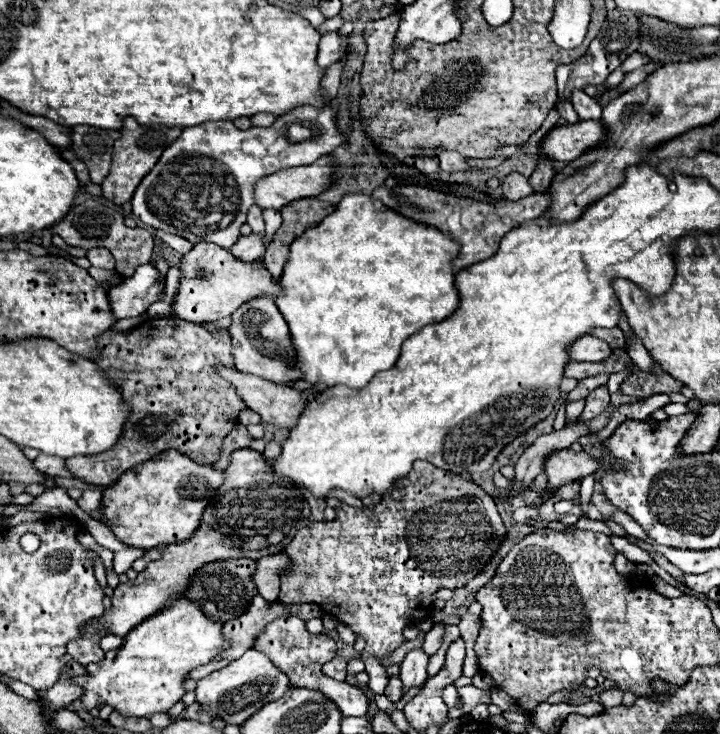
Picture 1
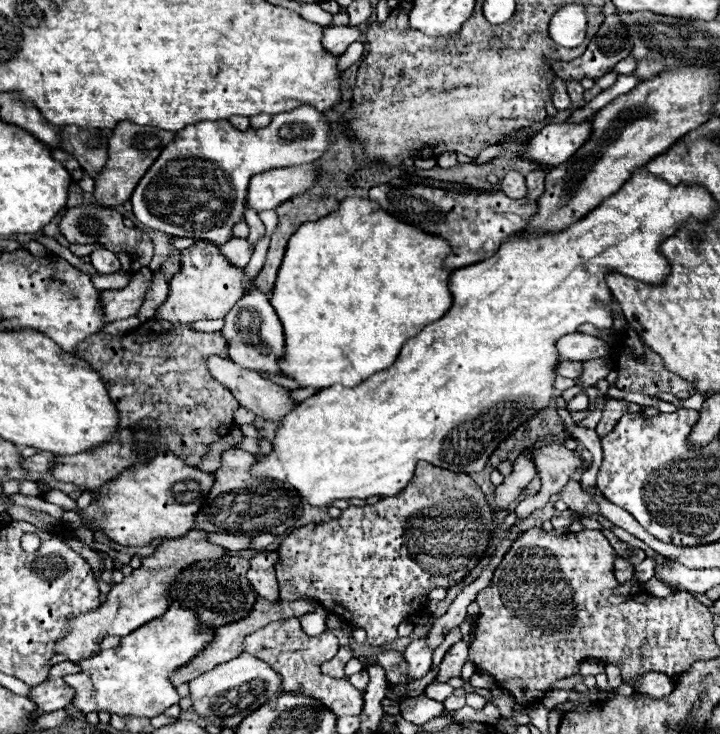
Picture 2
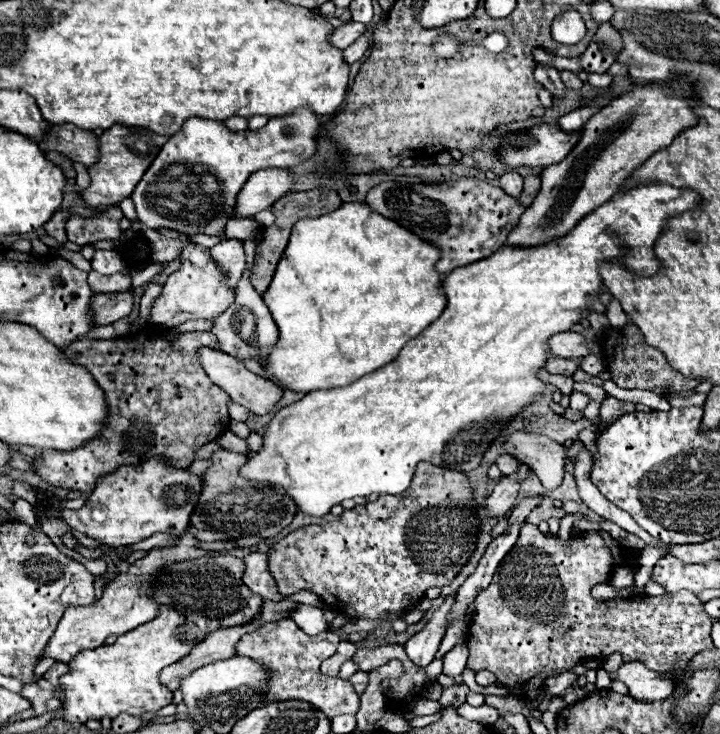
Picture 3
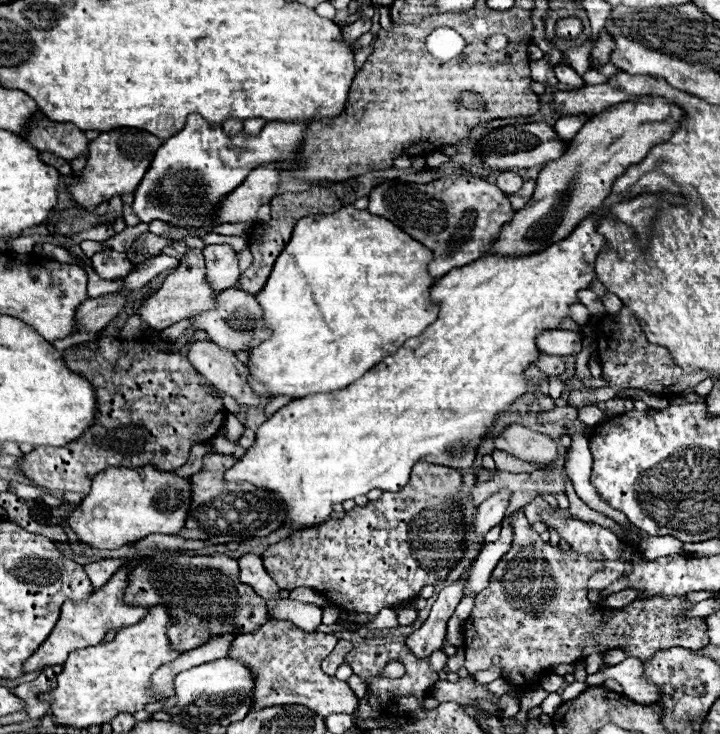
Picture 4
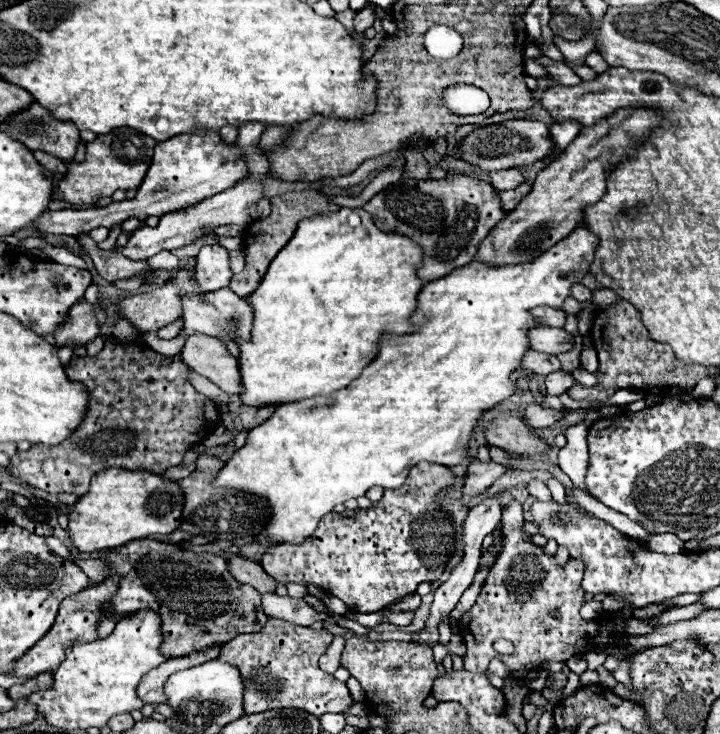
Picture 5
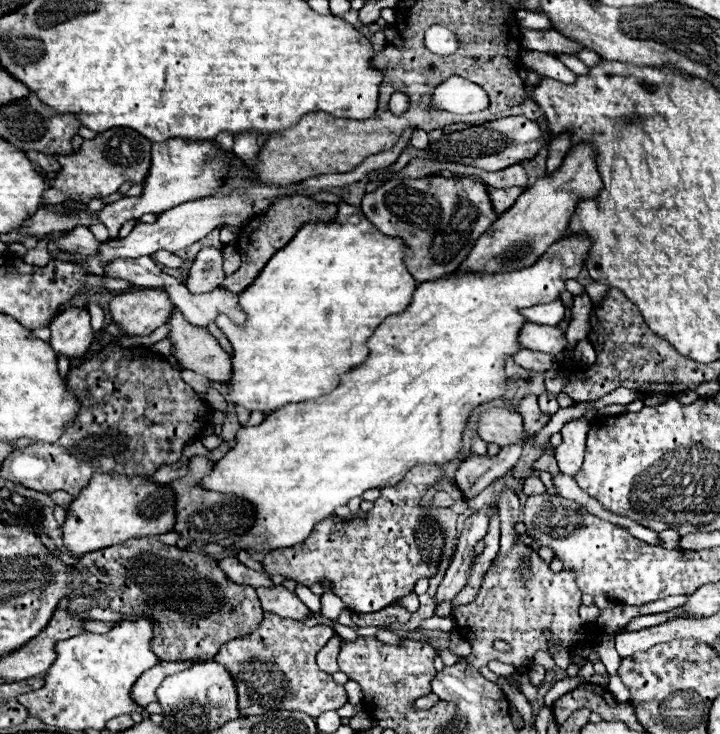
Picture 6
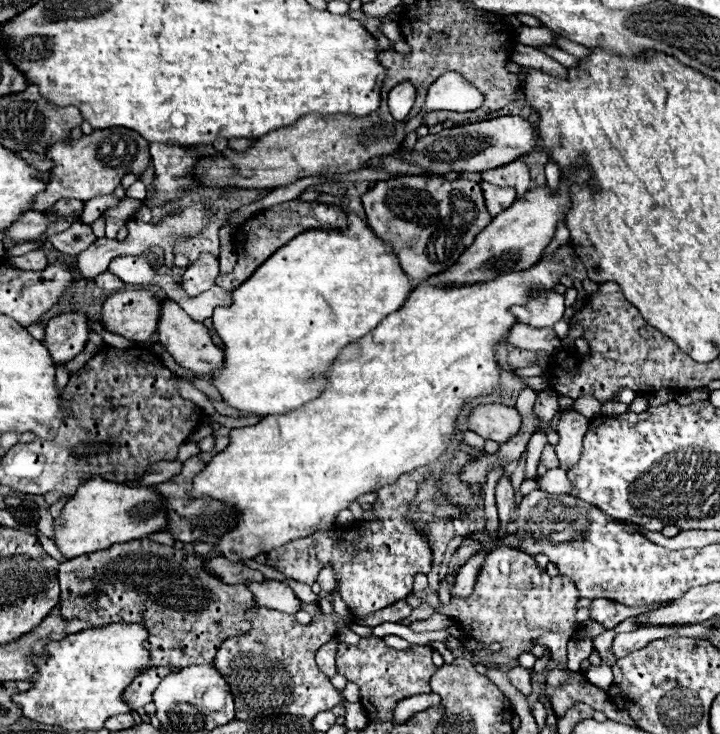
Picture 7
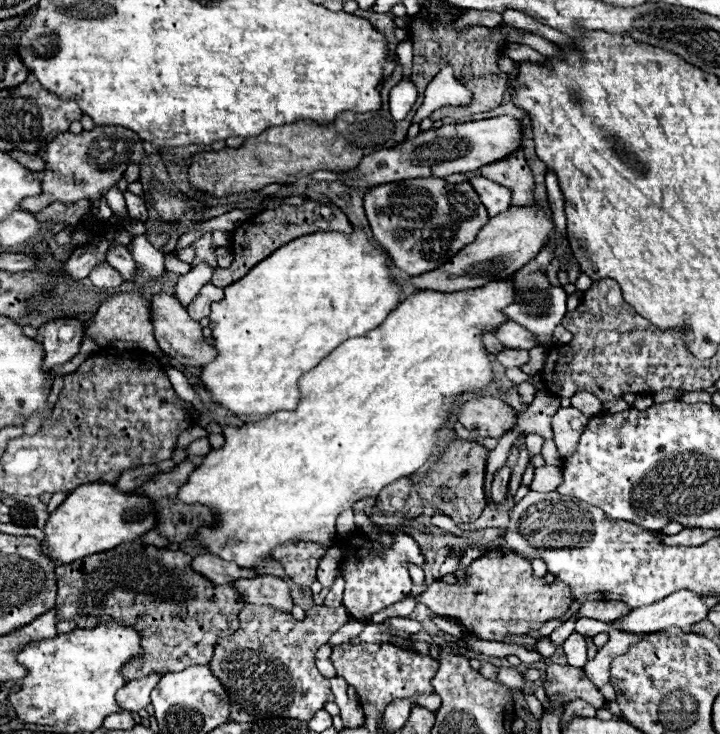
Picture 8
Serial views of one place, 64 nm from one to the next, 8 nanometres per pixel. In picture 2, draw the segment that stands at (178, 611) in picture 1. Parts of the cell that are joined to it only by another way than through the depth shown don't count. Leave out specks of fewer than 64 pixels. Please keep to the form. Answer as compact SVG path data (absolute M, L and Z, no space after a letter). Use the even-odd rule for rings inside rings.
M172 604L162 616L124 636L118 648L102 650L100 654L78 662L82 672L64 676L66 684L76 688L72 704L80 714L106 710L118 716L154 718L180 700L168 674L200 656L212 640L214 630L202 630L196 612Z

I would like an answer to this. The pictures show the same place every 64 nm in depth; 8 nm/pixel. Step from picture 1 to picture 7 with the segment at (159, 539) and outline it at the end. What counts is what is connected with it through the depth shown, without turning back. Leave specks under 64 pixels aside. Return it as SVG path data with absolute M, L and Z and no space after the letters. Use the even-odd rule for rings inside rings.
M94 476L82 484L78 492L66 502L62 516L54 522L56 546L70 560L88 552L136 540L136 536L150 536L168 526L166 498L152 486L126 486Z

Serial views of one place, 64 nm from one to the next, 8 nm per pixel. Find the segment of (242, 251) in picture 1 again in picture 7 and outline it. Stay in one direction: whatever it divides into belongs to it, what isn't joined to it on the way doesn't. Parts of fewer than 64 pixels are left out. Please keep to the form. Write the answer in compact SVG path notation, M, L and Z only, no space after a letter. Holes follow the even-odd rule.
M202 252L200 258L190 264L182 276L182 288L188 294L200 294L216 284L216 278L220 276L220 266L218 266L218 256L210 252Z

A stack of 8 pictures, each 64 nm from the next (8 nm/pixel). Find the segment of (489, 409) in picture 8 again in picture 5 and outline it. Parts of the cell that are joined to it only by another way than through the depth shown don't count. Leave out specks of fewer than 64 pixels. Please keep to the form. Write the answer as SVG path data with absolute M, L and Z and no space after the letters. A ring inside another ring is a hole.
M502 416L490 422L486 428L486 440L490 446L498 446L506 452L516 452L518 456L548 454L548 442L534 434L522 420L514 416Z

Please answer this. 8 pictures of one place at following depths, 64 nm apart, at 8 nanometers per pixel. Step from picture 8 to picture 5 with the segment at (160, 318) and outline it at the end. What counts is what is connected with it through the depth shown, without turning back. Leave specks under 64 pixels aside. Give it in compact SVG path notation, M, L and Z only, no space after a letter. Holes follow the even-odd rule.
M192 334L182 348L182 360L224 392L232 396L240 396L244 392L240 386L240 364L220 340L212 340L212 336L204 334Z

